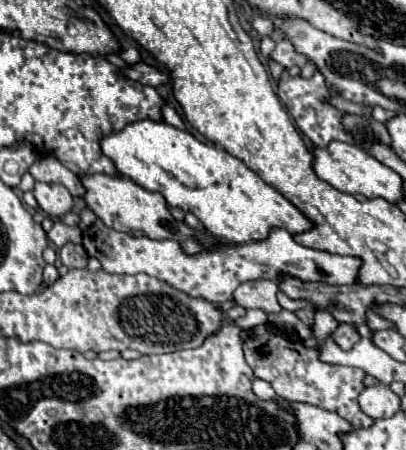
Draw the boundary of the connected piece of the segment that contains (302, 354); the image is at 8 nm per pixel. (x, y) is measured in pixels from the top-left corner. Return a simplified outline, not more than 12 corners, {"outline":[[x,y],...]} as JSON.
{"outline":[[265,324],[243,342],[255,378],[291,402],[371,426],[365,372],[319,360]]}

